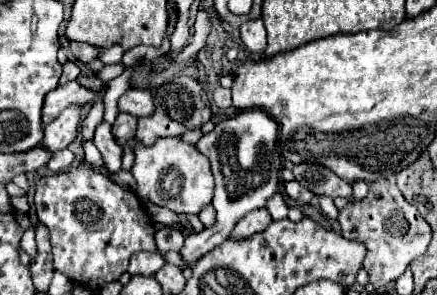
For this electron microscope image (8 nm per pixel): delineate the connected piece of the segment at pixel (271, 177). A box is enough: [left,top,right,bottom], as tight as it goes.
[181,109,283,267]

